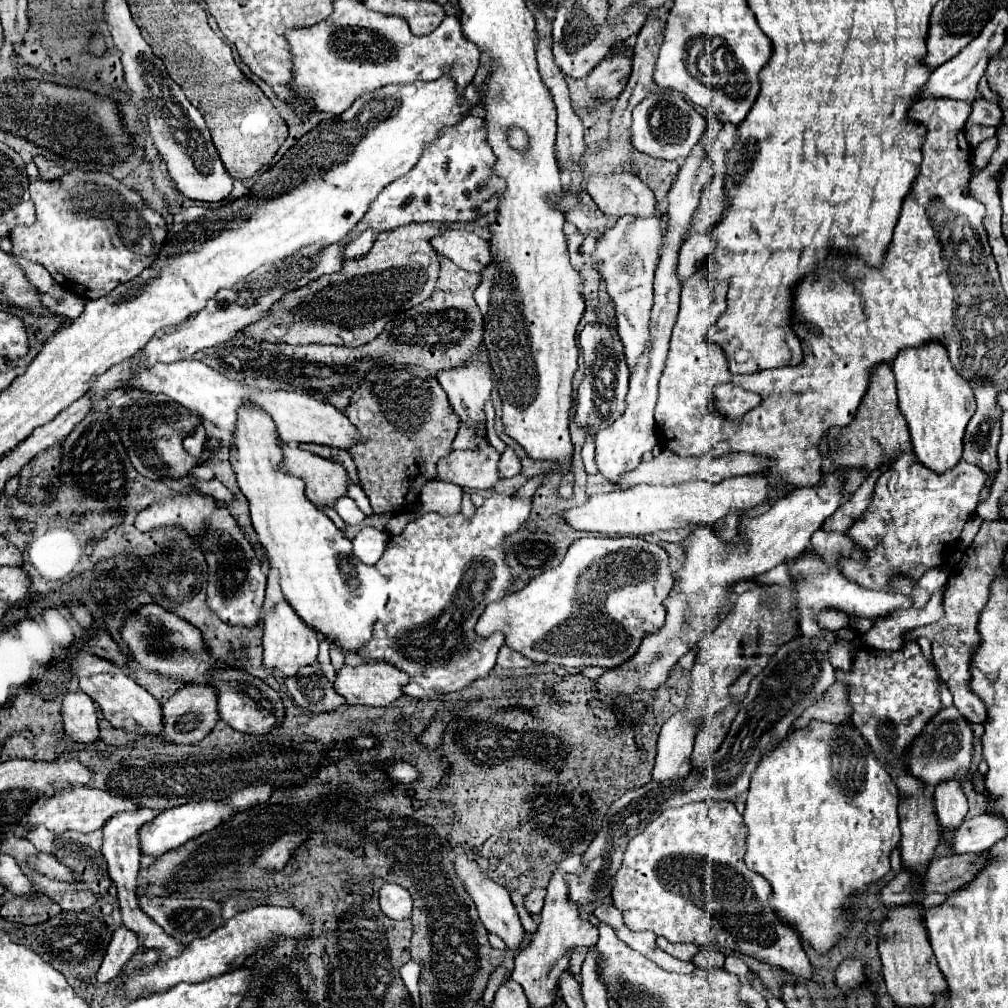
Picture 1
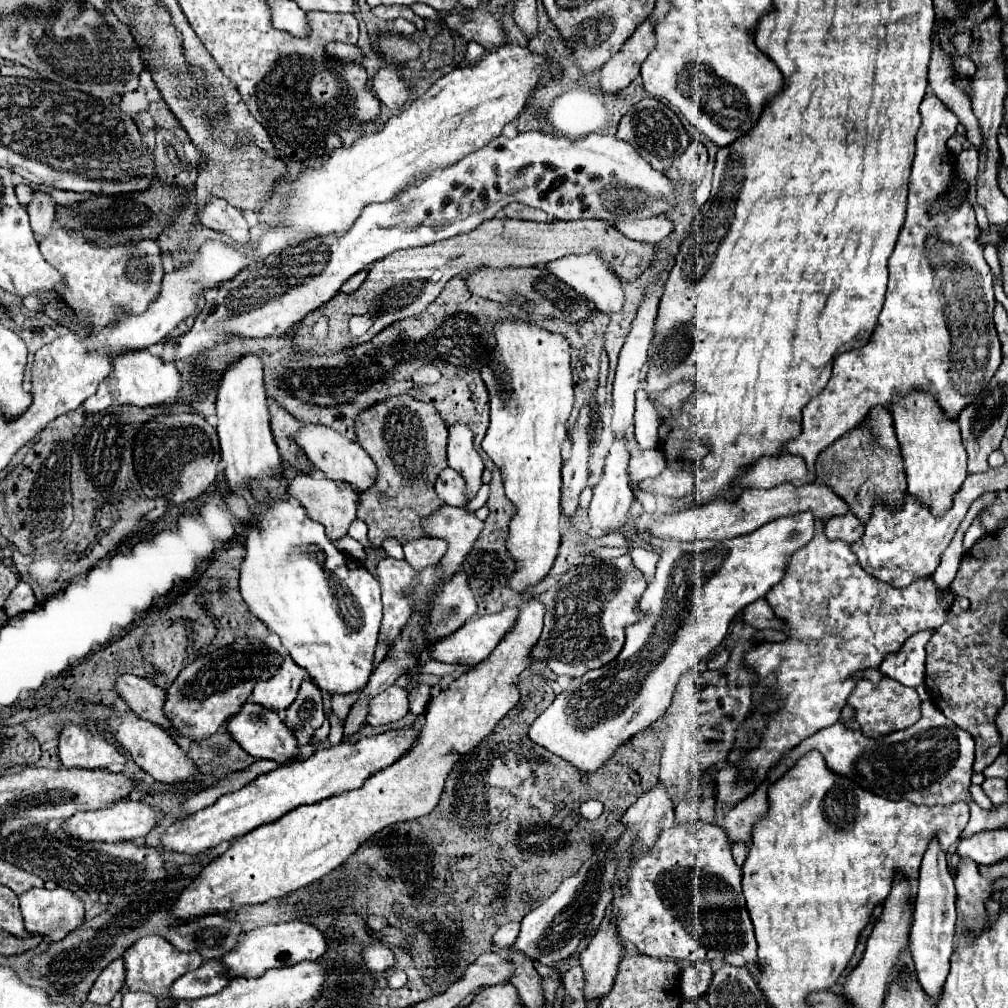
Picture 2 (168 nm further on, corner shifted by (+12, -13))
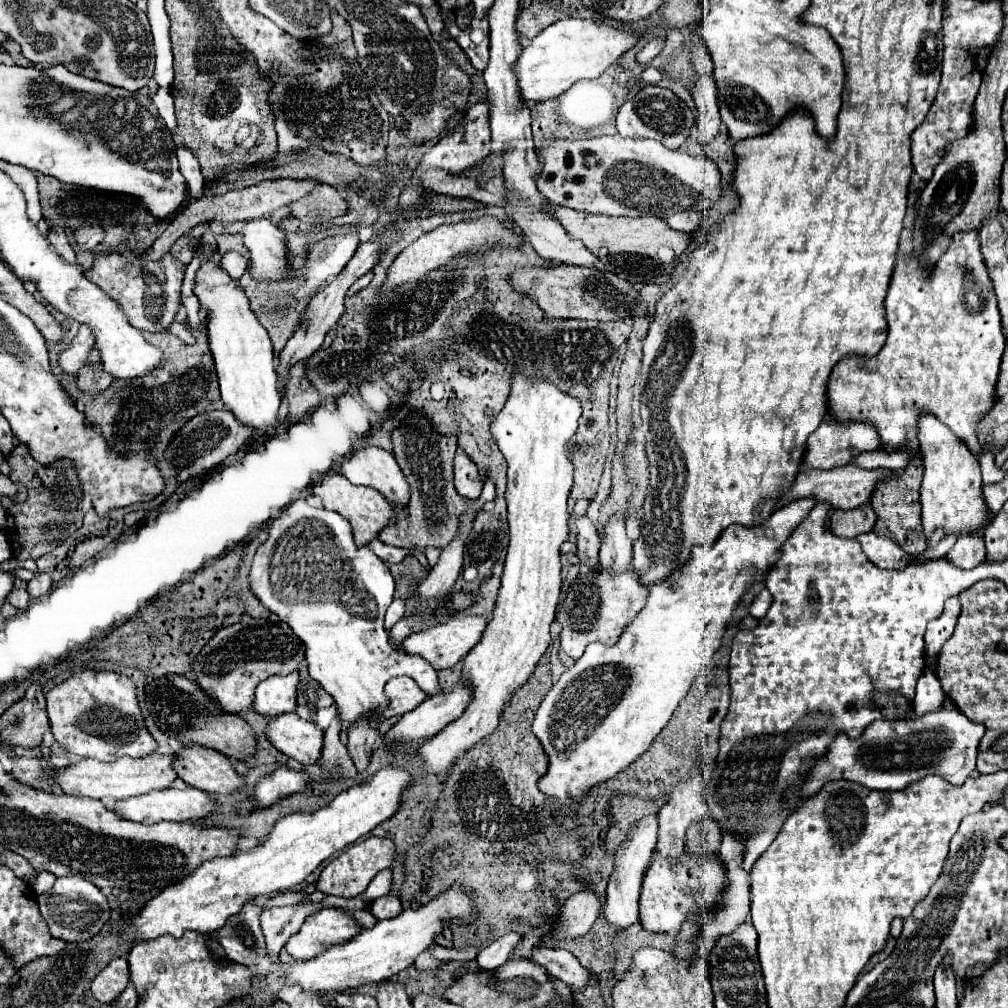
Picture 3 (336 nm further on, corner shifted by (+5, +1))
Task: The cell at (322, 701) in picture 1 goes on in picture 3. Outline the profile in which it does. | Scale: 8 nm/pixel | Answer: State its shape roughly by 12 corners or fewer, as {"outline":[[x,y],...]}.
{"outline":[[299,667],[297,703],[311,711],[333,701],[317,681]]}

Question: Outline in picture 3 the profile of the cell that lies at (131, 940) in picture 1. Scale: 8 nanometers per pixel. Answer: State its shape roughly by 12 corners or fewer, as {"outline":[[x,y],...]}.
{"outline":[[123,957],[91,983],[99,1003],[115,1001],[129,983]]}

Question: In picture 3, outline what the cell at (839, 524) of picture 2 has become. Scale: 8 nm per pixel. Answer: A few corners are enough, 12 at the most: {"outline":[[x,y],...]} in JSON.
{"outline":[[871,505],[855,511],[833,511],[831,531],[855,539],[877,521]]}

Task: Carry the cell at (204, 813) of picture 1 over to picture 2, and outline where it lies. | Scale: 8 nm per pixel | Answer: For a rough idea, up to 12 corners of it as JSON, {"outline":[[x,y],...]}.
{"outline":[[414,731],[318,749],[166,827],[198,855],[300,805],[356,789]]}

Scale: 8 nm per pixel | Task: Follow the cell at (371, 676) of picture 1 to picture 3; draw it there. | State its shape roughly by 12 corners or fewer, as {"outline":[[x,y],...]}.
{"outline":[[411,677],[389,681],[387,719],[413,711],[429,697]]}

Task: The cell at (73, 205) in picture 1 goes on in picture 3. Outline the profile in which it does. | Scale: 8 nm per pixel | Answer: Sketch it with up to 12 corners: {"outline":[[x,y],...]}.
{"outline":[[95,255],[85,277],[135,329],[165,333],[185,267]]}

